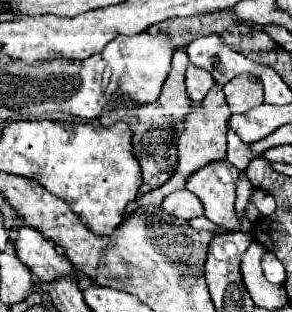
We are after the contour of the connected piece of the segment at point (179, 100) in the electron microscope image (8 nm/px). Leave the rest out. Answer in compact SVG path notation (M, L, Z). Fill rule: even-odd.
M177 50L173 54L171 72L165 80L165 86L161 90L161 96L155 104L147 106L115 106L113 110L105 112L99 118L99 124L113 126L115 122L127 122L133 132L133 154L139 160L141 172L143 172L143 192L151 192L163 182L169 180L169 176L175 172L177 166L177 136L183 132L183 122L187 114L193 110L193 102L185 90L185 70L189 66L189 58L185 50Z

